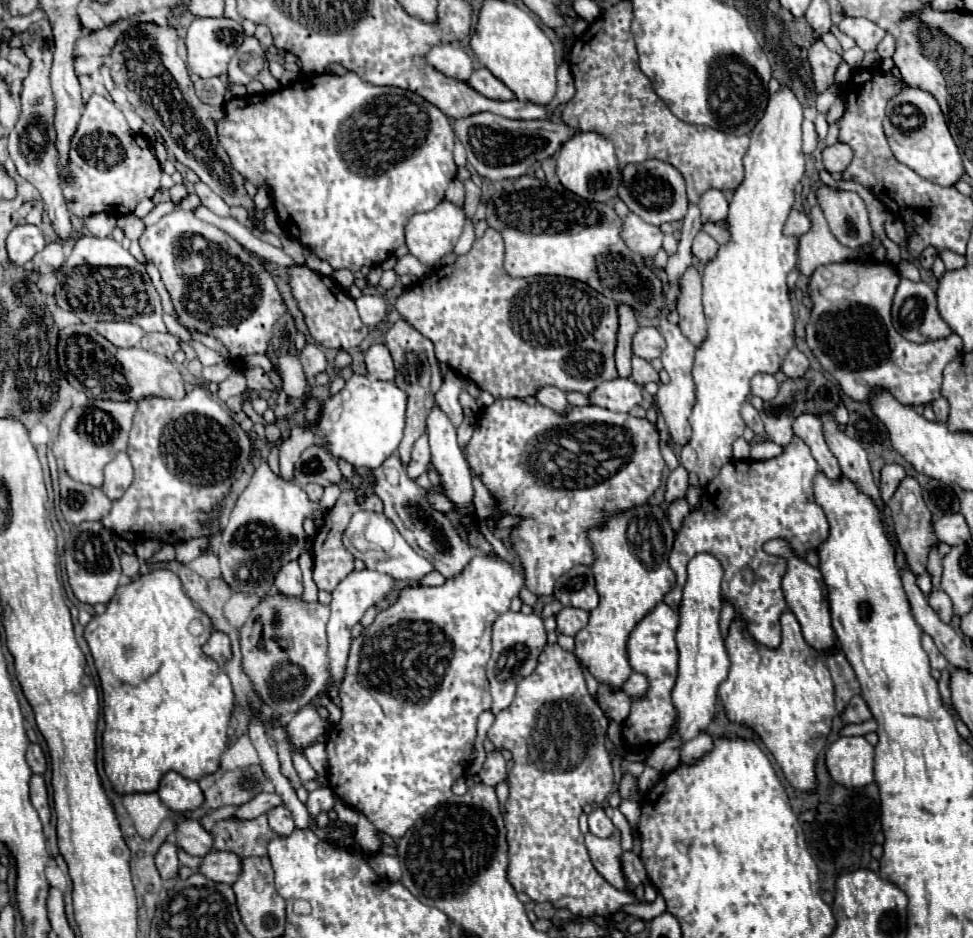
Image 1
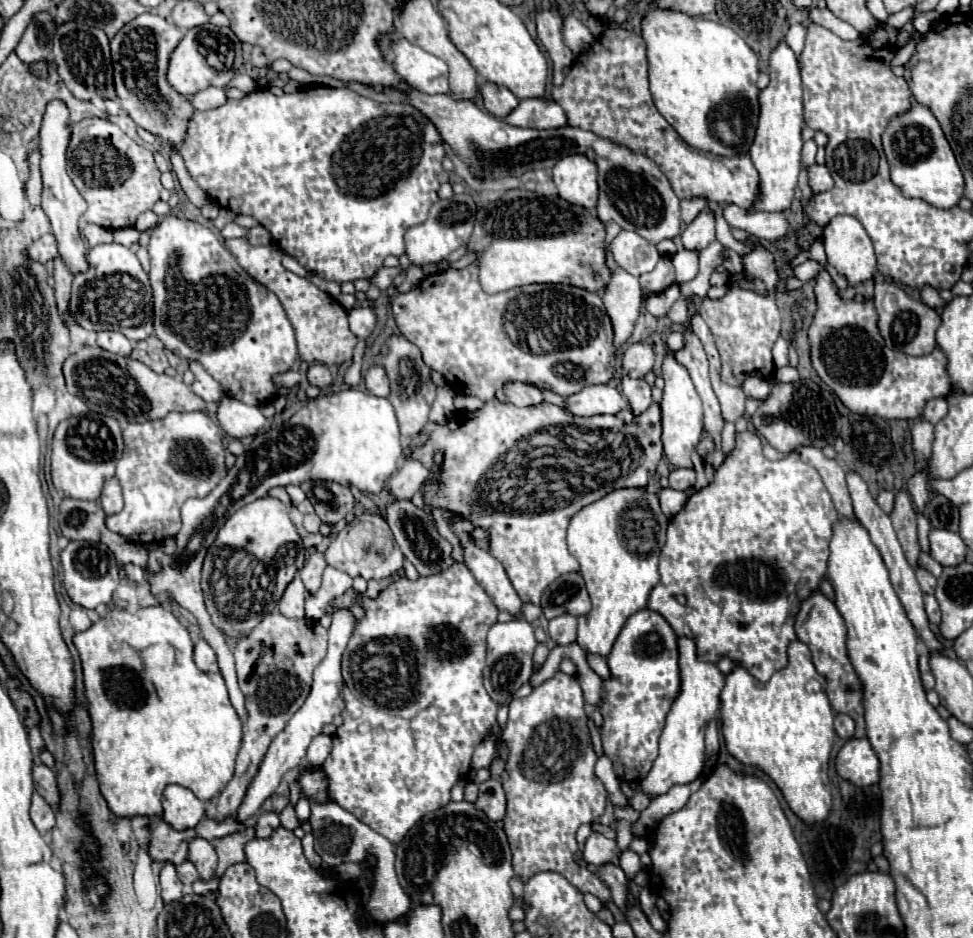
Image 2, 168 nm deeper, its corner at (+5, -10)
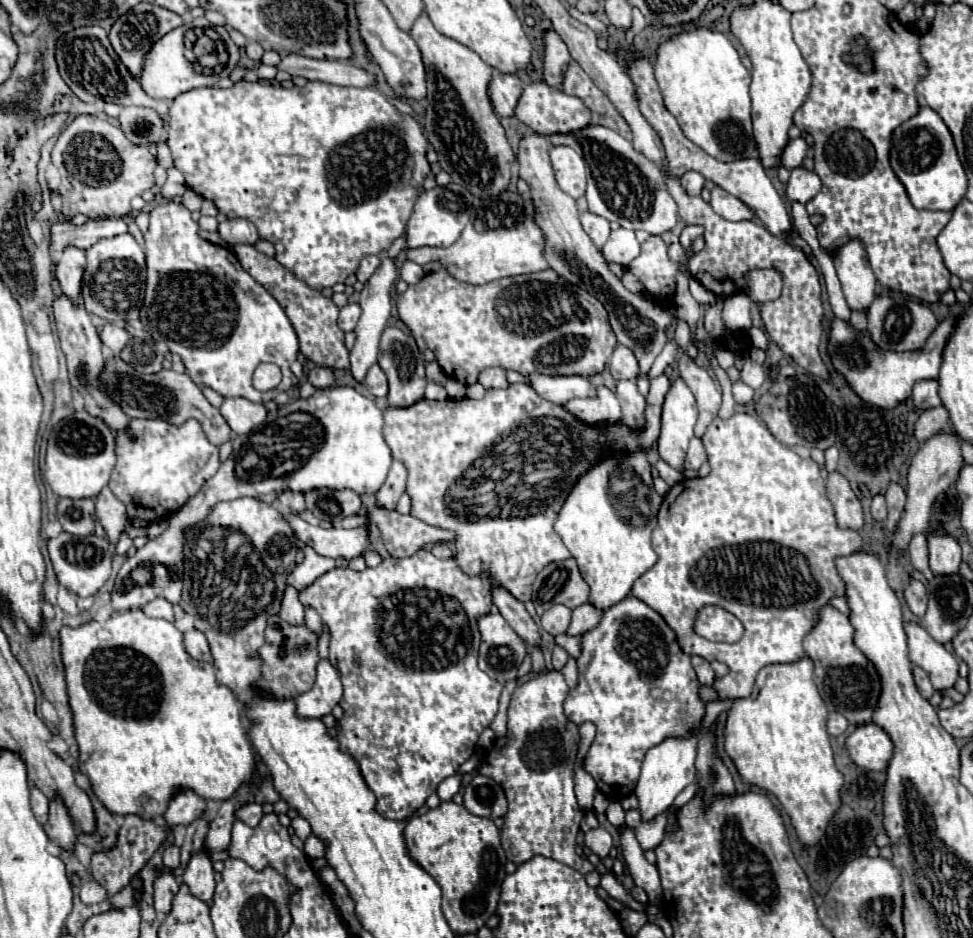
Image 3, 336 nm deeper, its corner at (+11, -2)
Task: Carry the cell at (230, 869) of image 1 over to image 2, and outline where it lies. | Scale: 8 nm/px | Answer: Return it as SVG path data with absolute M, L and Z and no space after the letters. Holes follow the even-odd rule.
M186 860L182 866L178 866L176 870L178 870L178 878L180 878L184 884L192 884L192 882L202 880L200 874L198 874L198 870L196 870L196 866L194 866L192 862L188 862L188 860Z

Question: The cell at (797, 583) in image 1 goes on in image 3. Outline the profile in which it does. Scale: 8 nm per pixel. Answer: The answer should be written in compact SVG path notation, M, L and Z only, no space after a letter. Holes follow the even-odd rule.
M824 606L818 616L818 624L804 638L804 650L814 662L814 682L830 712L840 712L850 724L868 724L878 708L880 676L874 664L856 648L854 628L842 612L834 606Z

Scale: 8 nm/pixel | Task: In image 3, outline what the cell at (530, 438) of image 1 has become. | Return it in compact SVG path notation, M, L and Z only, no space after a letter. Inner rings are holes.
M660 374L650 380L650 394L646 398L646 430L634 432L624 424L614 426L586 426L584 422L572 418L562 406L542 400L528 384L512 384L508 388L486 390L482 400L460 398L460 400L426 400L398 408L384 406L384 438L392 450L392 456L400 460L408 470L406 494L412 500L410 514L422 522L452 530L456 534L456 564L468 576L486 574L492 584L506 588L520 602L530 600L530 588L536 574L554 560L564 560L570 556L568 548L562 544L560 536L554 532L556 516L564 504L564 478L566 496L572 490L580 474L584 474L606 450L648 450L660 434L660 416L664 396L668 394L674 378ZM476 460L488 462L488 468L478 468L476 476L466 476L470 468L476 468ZM548 472L548 478L540 482L530 482L528 474Z

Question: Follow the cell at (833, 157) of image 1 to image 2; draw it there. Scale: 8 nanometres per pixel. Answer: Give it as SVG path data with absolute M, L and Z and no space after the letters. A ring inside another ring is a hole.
M814 164L808 168L808 180L810 180L810 188L814 194L818 192L826 192L826 190L832 190L834 186L834 180L830 176L830 170L828 166L820 166L820 164Z

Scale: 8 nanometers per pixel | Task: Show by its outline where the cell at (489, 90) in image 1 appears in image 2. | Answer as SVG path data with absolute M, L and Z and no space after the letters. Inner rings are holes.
M484 82L480 86L480 94L484 100L484 108L496 118L504 118L518 106L518 98L508 88L496 86L492 82Z

